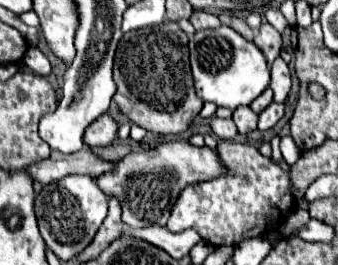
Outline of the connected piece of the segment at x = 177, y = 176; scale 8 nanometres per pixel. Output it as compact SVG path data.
M187 140L163 142L153 150L133 152L119 160L119 168L111 176L99 176L99 188L109 194L117 196L123 208L123 222L131 228L145 228L145 226L165 226L169 220L169 212L179 196L179 192L195 182L211 180L223 174L225 168L219 162L215 150L203 146L191 146Z

